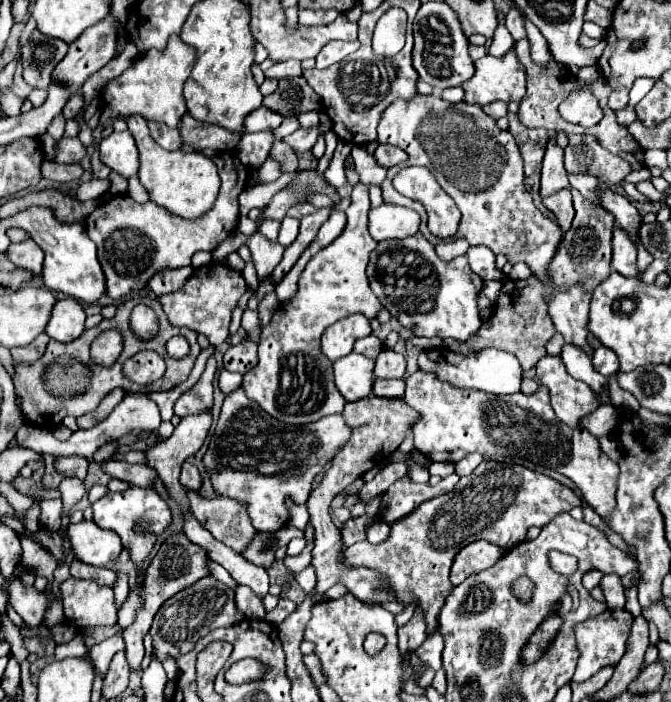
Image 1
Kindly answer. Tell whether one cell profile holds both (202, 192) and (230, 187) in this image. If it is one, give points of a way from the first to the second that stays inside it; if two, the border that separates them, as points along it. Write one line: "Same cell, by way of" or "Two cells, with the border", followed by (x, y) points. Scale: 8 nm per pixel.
Two cells, with the border (198, 220), (199, 217), (210, 212), (219, 194), (221, 180), (215, 162)

